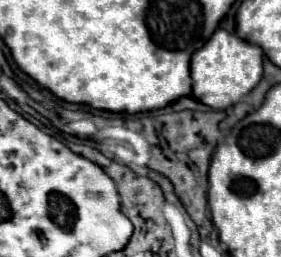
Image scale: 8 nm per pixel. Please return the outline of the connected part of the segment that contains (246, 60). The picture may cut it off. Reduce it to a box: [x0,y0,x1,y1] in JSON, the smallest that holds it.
[192,29,262,109]

